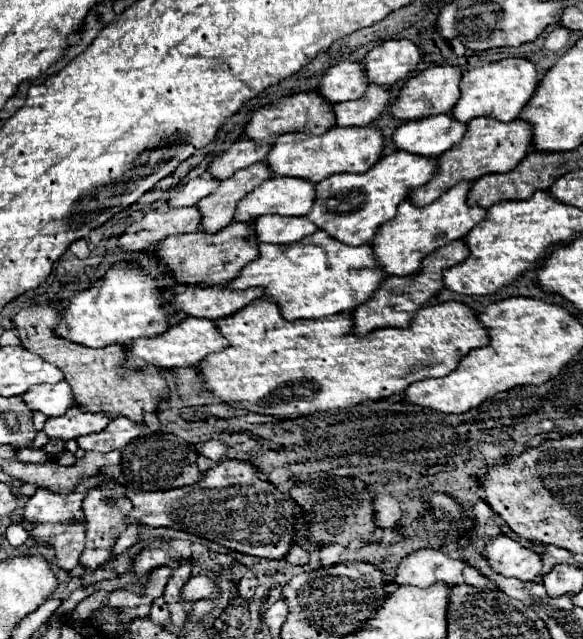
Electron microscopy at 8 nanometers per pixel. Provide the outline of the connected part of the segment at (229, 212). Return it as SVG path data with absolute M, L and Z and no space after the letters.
M258 162L238 170L232 178L222 180L216 192L212 192L196 204L202 212L202 230L218 232L226 228L234 220L238 202L256 186L260 186L260 182L266 182L272 176L274 174L268 168L268 164Z

